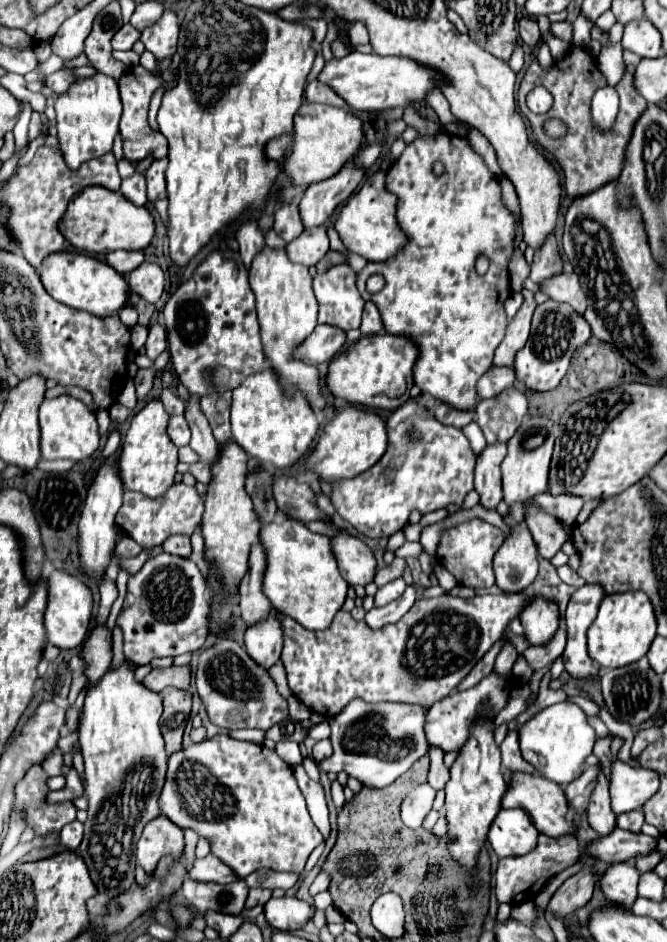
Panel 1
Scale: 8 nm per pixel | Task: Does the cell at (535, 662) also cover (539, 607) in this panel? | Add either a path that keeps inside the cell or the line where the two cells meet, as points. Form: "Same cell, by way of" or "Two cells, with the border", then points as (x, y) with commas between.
Two cells, with the border (531, 645), (543, 646), (544, 644), (548, 644), (548, 642), (552, 639), (552, 636), (556, 633), (556, 630), (559, 628)

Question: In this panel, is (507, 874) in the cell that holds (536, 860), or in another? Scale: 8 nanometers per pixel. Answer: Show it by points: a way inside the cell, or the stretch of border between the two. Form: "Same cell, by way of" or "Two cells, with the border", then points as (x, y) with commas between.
Same cell, by way of (509, 869)

